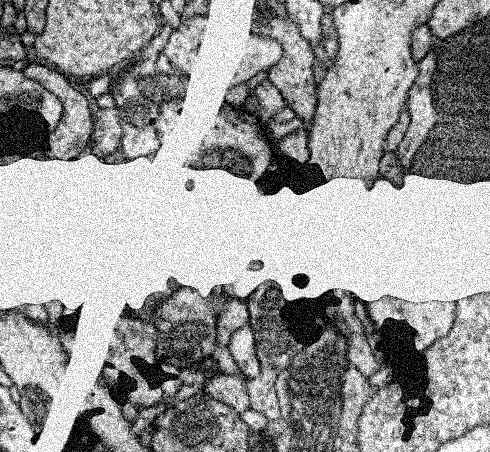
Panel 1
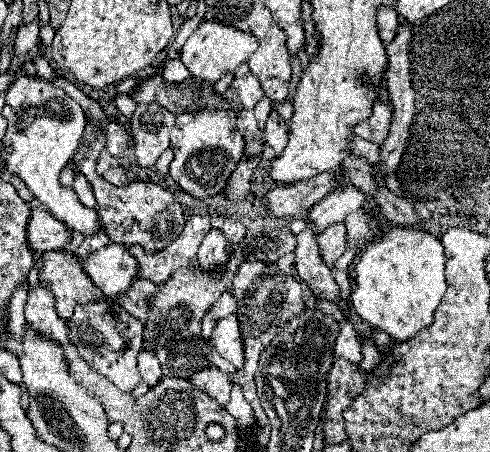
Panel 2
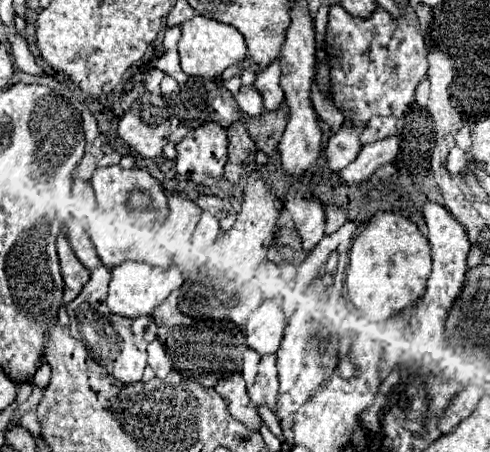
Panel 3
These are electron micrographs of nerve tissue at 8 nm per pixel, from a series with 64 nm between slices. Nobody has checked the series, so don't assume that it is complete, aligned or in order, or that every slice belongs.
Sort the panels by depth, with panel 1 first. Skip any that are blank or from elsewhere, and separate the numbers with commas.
1, 2, 3

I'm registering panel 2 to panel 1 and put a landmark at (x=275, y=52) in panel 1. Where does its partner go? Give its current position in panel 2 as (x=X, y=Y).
(x=253, y=43)

